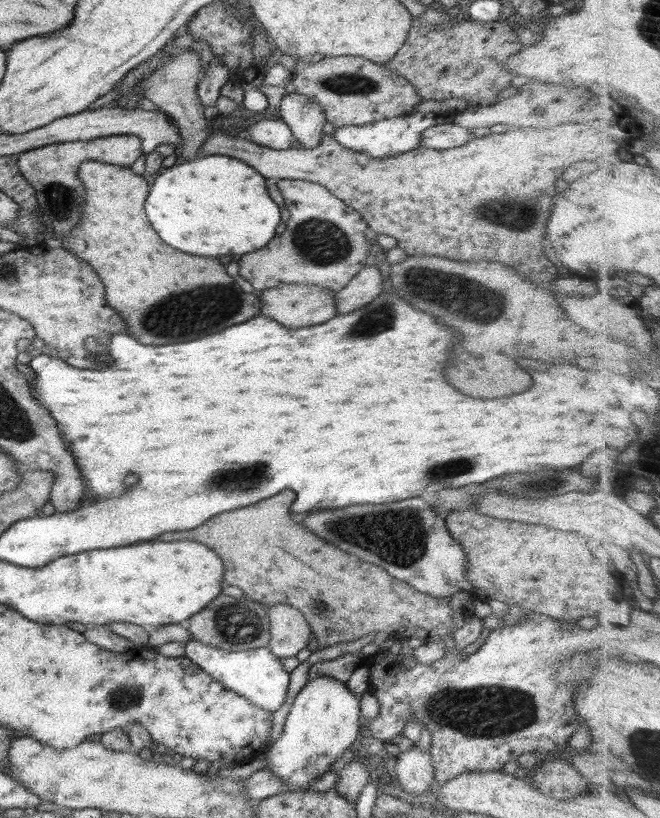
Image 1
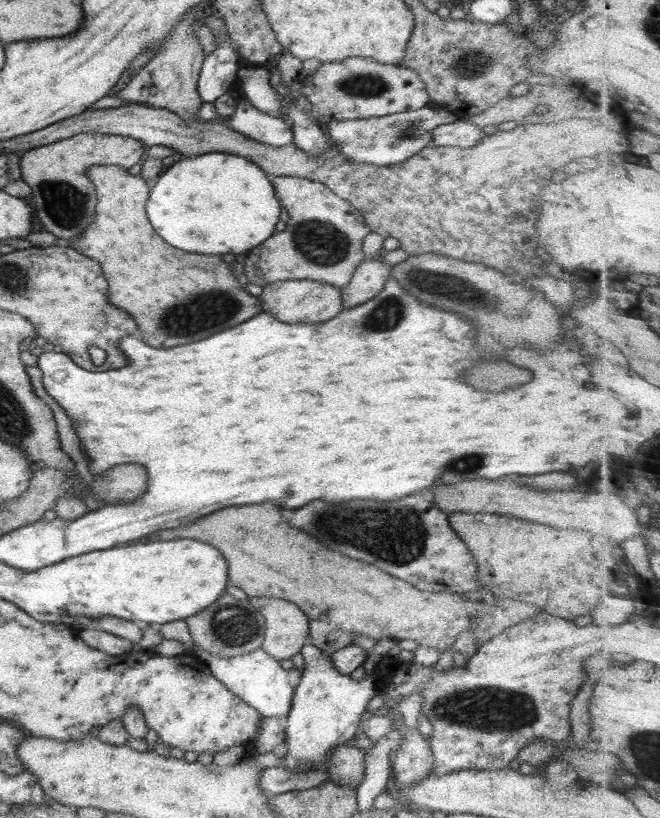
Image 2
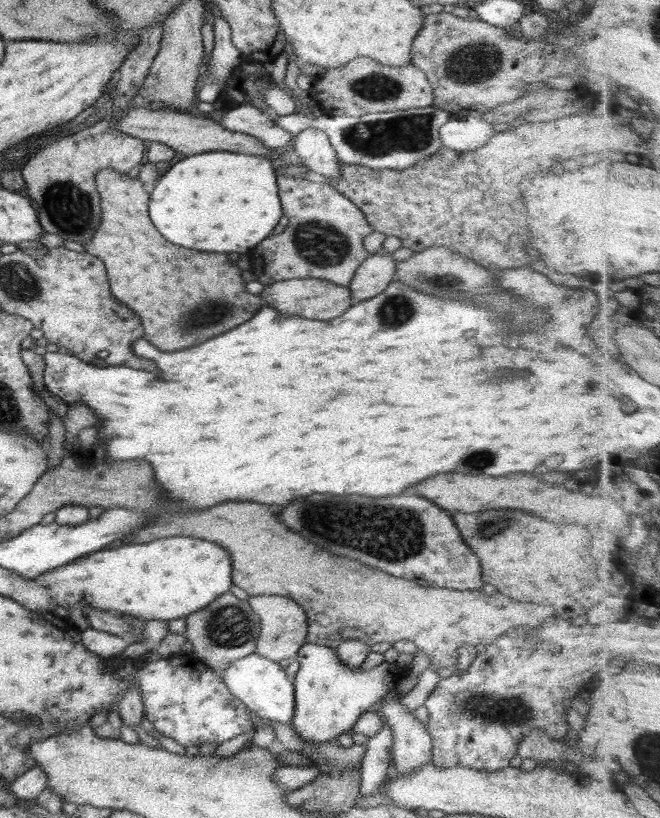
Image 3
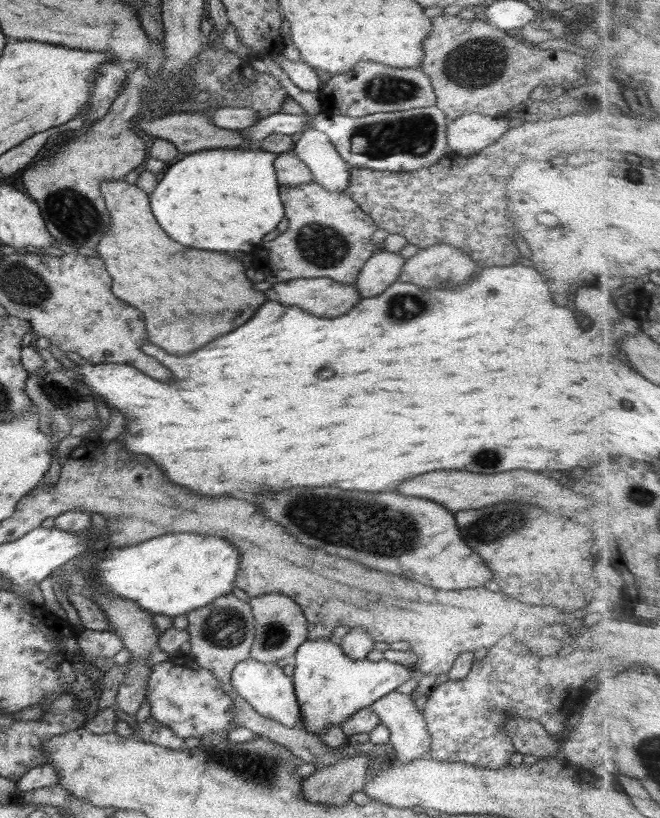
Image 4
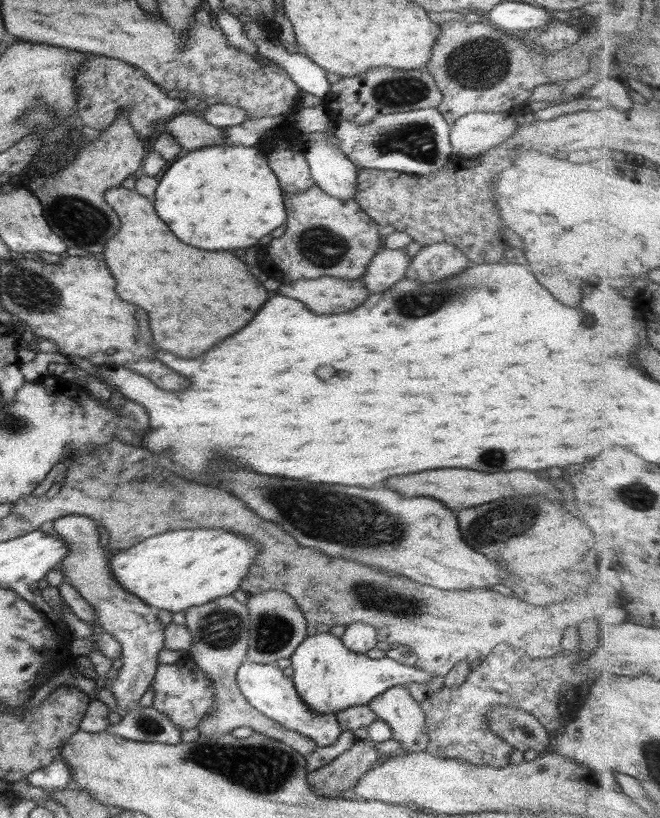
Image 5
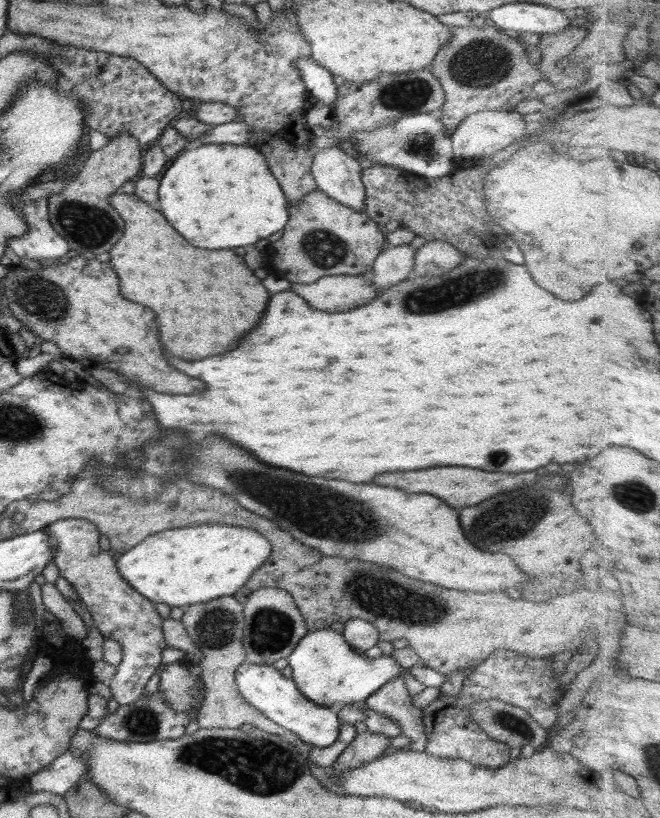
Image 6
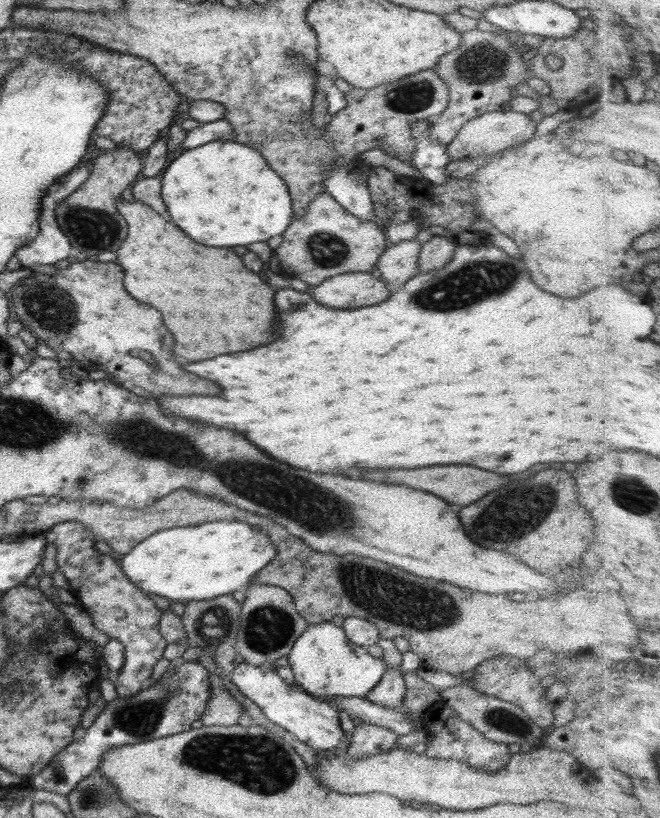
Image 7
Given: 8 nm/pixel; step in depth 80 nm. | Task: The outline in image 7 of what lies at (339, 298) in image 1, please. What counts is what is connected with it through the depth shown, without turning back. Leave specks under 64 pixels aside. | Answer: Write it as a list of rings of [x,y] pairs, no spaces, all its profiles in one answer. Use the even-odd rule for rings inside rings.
[[[416,238],[400,244],[389,244],[378,260],[376,274],[392,287],[405,283],[420,273],[420,250],[422,243],[418,243]]]

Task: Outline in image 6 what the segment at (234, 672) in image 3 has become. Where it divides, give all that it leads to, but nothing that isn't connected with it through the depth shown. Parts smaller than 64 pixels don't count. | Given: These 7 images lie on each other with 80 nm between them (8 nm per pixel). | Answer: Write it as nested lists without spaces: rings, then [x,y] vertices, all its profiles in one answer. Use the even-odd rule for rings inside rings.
[[[245,660],[238,666],[235,683],[242,698],[259,710],[268,720],[298,736],[309,747],[326,748],[338,740],[340,720],[336,708],[316,704],[306,698],[290,678],[284,677],[273,665],[252,664]]]

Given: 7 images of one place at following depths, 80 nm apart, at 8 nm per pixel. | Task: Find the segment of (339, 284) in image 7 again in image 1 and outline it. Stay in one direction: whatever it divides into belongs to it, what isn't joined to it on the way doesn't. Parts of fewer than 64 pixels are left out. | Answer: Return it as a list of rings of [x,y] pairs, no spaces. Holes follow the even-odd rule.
[[[281,284],[274,288],[263,290],[258,296],[262,302],[260,314],[274,318],[286,328],[302,328],[302,326],[314,326],[330,320],[336,316],[336,291],[322,288],[314,284]]]

